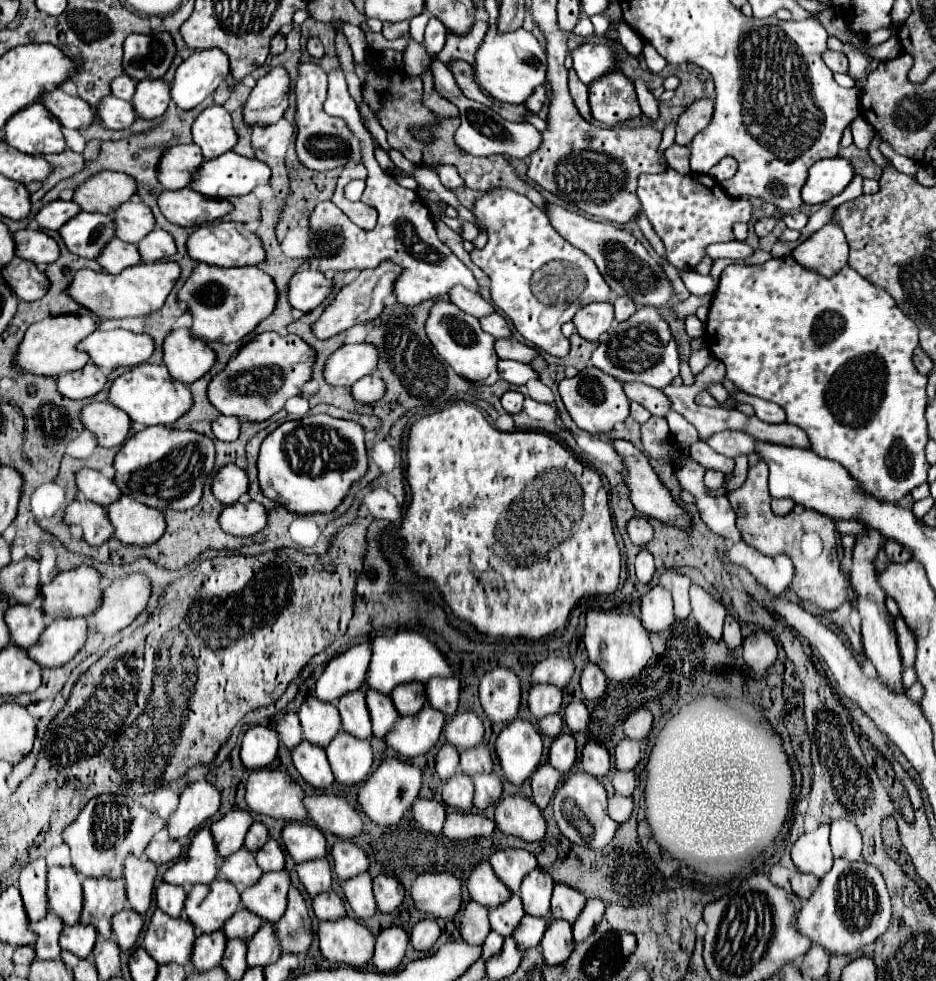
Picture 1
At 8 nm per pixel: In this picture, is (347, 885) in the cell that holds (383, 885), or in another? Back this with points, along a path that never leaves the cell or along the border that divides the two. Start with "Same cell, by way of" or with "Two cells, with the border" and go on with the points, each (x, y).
Two cells, with the border (373, 877), (373, 891), (379, 911)

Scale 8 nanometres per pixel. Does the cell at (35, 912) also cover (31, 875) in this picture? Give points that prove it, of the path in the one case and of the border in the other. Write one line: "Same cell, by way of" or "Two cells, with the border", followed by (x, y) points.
Same cell, by way of (34, 905)

